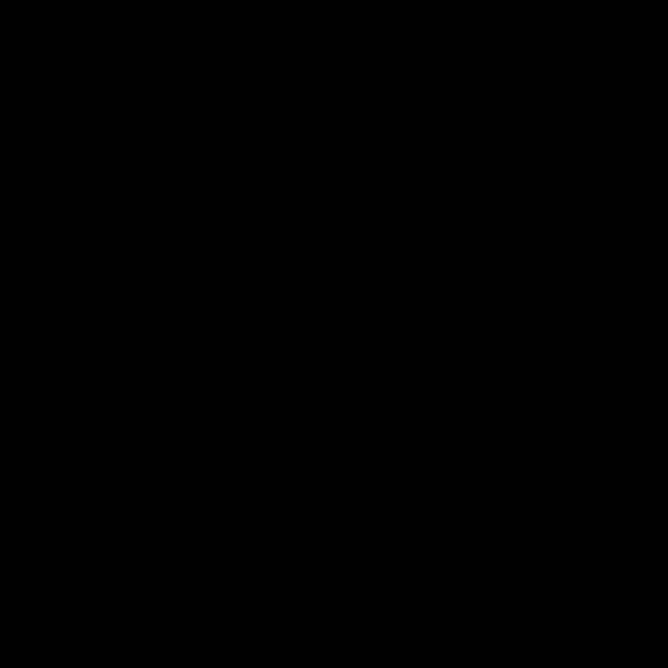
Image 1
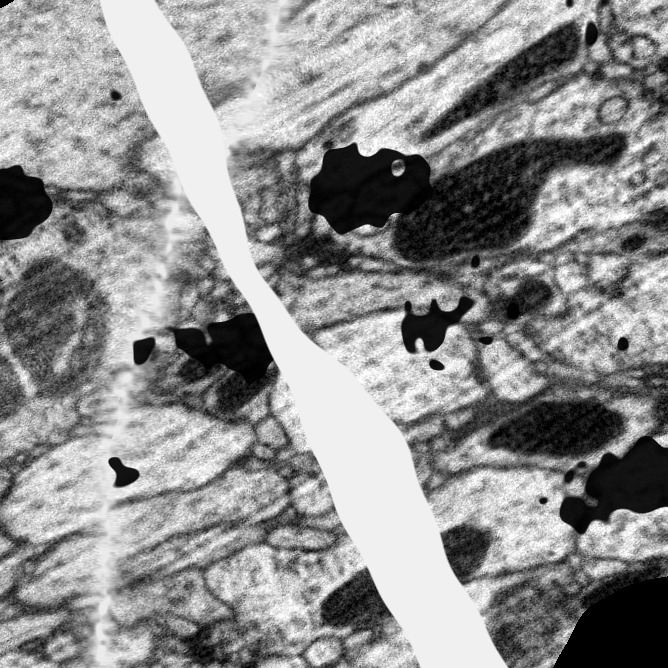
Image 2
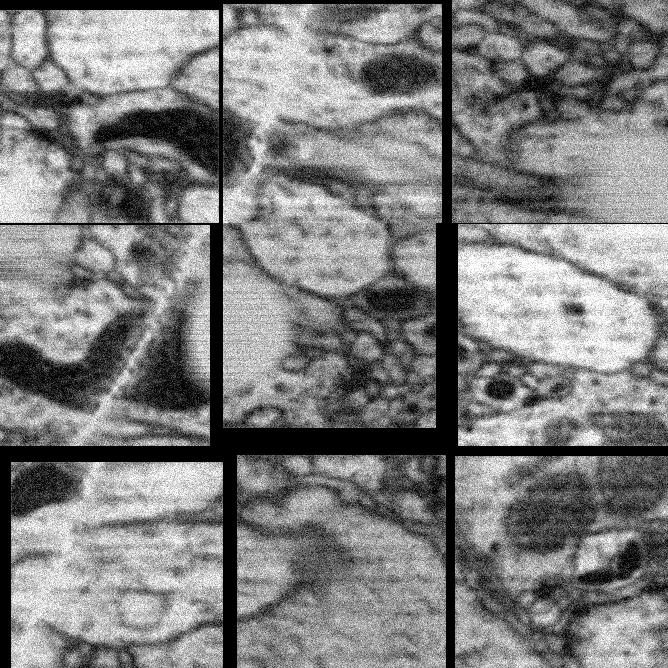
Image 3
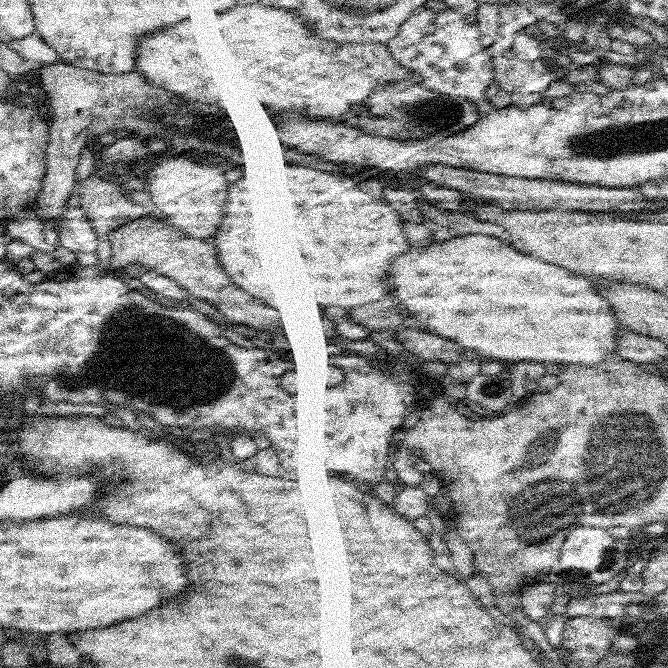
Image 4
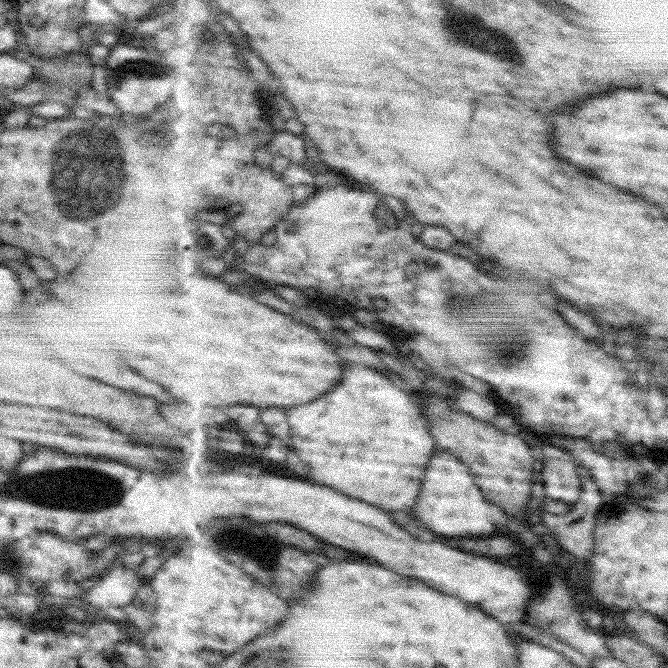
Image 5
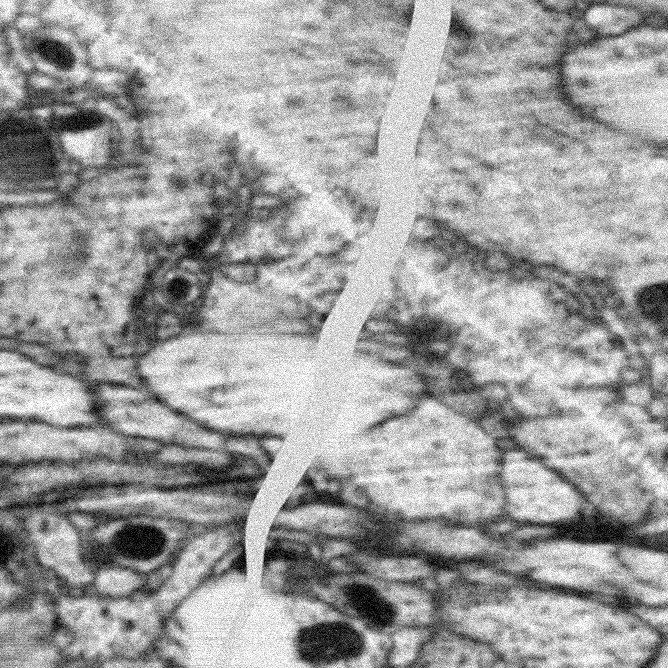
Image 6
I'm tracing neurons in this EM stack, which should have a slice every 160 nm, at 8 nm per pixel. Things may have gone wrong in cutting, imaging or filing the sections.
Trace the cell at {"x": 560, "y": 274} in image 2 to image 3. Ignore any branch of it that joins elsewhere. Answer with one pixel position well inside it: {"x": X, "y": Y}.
{"x": 92, "y": 255}

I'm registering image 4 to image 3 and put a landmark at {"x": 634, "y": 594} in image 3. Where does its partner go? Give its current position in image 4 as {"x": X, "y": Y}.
{"x": 628, "y": 590}

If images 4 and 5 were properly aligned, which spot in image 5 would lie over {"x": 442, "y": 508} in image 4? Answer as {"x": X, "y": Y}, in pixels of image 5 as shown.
{"x": 264, "y": 136}

